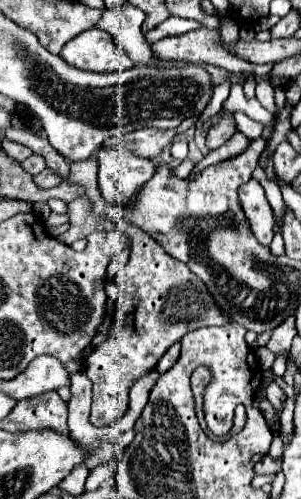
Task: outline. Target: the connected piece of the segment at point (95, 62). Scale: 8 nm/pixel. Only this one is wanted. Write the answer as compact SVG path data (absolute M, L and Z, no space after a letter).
M91 28L69 40L59 54L69 66L89 72L121 72L133 68L129 56L119 50L111 36L99 28Z

